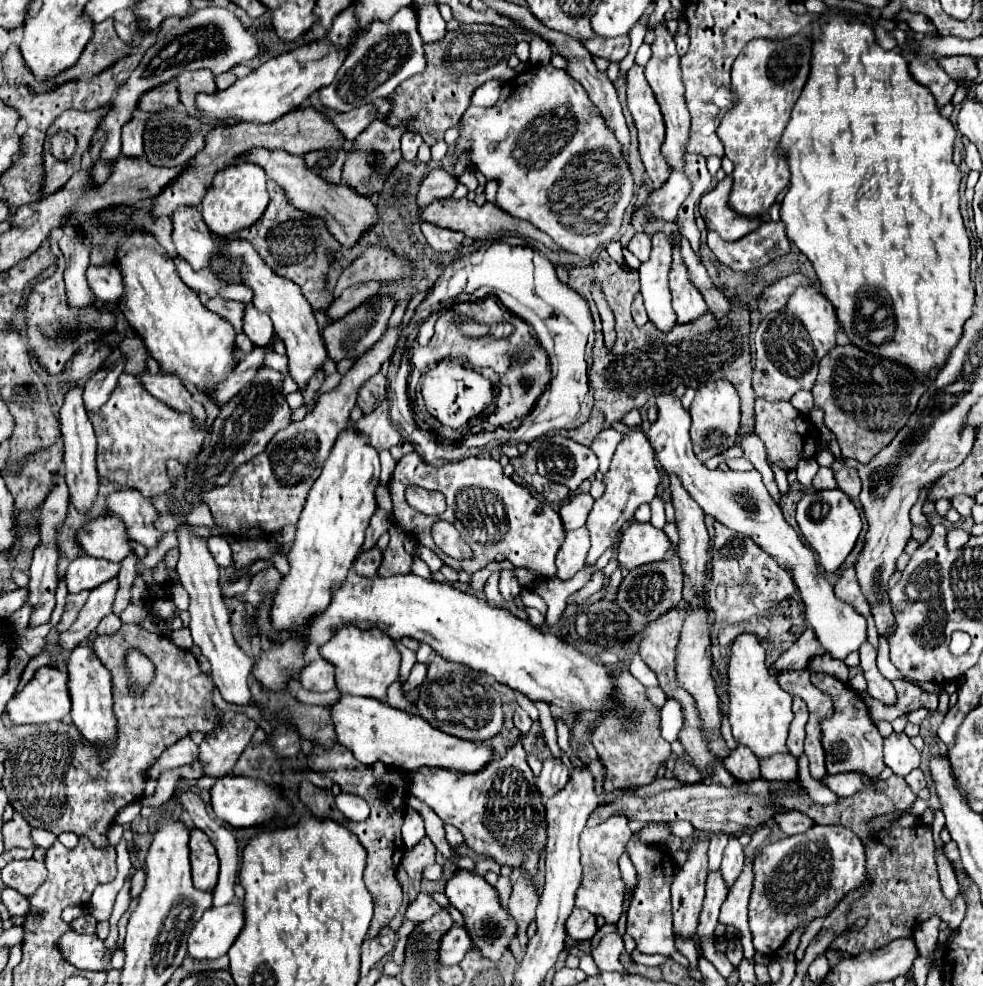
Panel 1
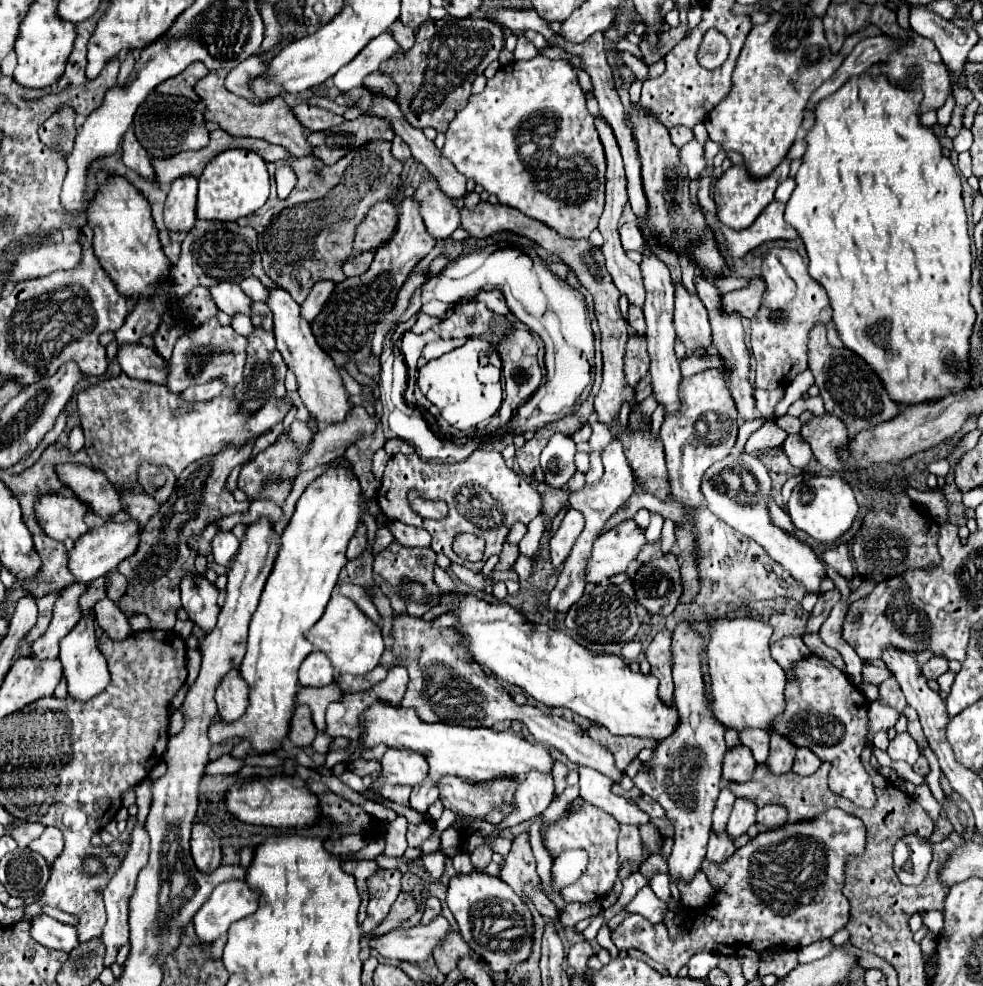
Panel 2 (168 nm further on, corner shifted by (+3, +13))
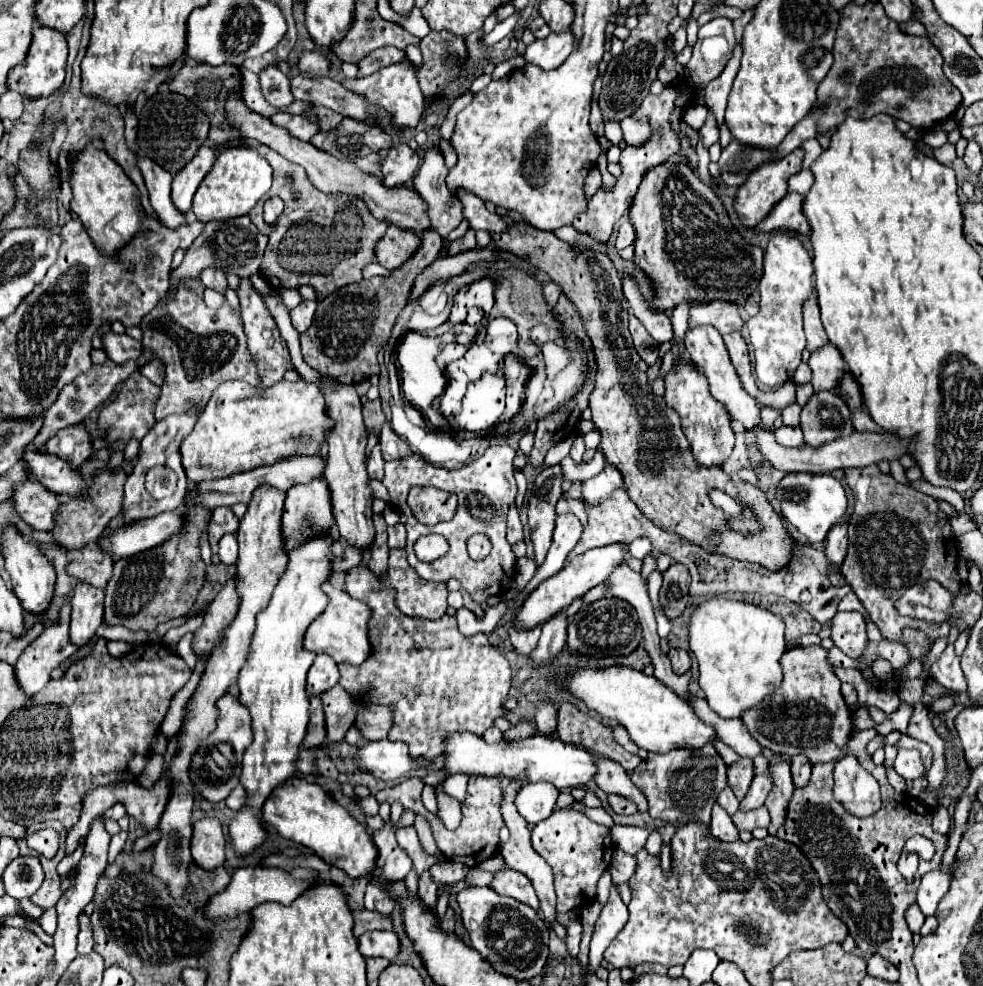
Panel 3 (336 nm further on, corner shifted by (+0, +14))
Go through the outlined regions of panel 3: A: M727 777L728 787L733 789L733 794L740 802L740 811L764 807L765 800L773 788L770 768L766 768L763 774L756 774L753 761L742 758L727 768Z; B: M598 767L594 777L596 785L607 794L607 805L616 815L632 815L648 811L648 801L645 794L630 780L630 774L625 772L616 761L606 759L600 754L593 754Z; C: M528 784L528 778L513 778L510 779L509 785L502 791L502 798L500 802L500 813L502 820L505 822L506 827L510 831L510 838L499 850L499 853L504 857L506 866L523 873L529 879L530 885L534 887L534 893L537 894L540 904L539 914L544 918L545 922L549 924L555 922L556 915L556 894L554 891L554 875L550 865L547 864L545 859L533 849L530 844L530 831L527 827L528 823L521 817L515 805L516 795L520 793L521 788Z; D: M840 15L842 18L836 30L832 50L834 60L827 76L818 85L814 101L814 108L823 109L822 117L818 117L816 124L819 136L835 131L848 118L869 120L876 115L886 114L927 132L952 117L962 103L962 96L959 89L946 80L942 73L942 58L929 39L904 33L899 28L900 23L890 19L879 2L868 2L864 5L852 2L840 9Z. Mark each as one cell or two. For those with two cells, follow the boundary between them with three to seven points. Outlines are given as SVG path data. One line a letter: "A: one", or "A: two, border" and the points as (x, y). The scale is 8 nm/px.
A: two, border (755, 773), (752, 776), (745, 796), (739, 801)
B: two, border (607, 795), (612, 793), (627, 799), (638, 812)
C: one
D: one

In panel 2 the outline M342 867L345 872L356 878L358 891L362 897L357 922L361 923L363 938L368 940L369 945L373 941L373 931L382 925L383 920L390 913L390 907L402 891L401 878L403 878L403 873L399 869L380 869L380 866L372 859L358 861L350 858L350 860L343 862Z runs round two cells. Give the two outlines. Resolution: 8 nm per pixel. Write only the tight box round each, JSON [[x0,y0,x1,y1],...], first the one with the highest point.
[[342,858,380,923],[361,869,403,945]]

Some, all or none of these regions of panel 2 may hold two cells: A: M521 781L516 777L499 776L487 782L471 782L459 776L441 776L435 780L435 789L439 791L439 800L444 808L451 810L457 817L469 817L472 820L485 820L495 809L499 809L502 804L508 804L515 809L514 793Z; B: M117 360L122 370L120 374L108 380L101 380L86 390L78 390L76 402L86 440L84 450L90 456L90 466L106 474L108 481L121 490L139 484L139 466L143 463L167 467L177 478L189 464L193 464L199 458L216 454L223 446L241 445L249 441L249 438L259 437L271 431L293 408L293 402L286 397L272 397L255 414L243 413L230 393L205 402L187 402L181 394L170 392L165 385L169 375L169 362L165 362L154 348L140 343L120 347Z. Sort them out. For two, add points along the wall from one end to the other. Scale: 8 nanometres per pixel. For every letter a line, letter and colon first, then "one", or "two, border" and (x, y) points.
A: one
B: two, border (121, 372), (123, 371), (135, 379), (164, 385)

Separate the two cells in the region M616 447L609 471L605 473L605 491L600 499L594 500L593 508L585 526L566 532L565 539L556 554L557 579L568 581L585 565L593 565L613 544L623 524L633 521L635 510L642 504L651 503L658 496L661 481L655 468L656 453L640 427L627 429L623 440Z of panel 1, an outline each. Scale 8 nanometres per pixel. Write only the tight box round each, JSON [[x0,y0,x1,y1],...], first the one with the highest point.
[[585,427,661,565],[556,526,590,581]]

